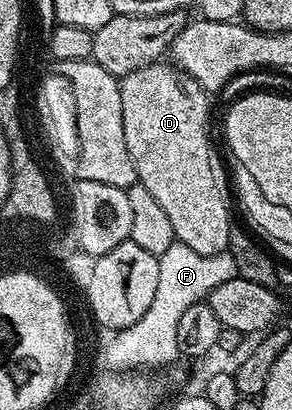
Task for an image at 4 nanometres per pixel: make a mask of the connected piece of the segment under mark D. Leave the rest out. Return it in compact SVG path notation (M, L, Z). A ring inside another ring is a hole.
M154 63L145 67L139 67L135 71L128 73L125 77L120 78L119 84L121 87L121 102L123 103L123 139L127 139L127 151L131 155L131 163L137 172L138 182L143 187L147 187L147 191L151 191L152 197L154 197L154 199L157 200L163 207L163 212L166 213L171 219L171 227L175 227L175 235L177 236L178 241L182 241L184 245L191 247L191 251L199 251L199 255L219 255L220 253L226 252L226 250L229 248L229 233L234 229L235 221L232 221L232 219L229 218L229 197L231 201L230 190L228 188L225 190L225 181L223 178L216 177L216 175L213 174L213 153L211 150L209 150L209 101L211 101L210 94L205 92L204 87L202 87L198 81L191 79L187 76L187 74L181 72L180 69L169 63Z

